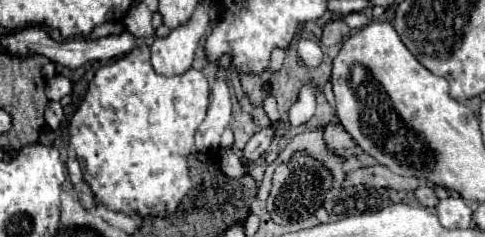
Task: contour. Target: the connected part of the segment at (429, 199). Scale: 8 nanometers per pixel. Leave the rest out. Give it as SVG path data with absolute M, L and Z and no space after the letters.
M430 185L418 187L418 189L414 191L414 195L416 195L416 199L420 201L420 205L424 205L424 207L436 207L436 203L438 203L438 197L434 195L434 189L432 189Z

